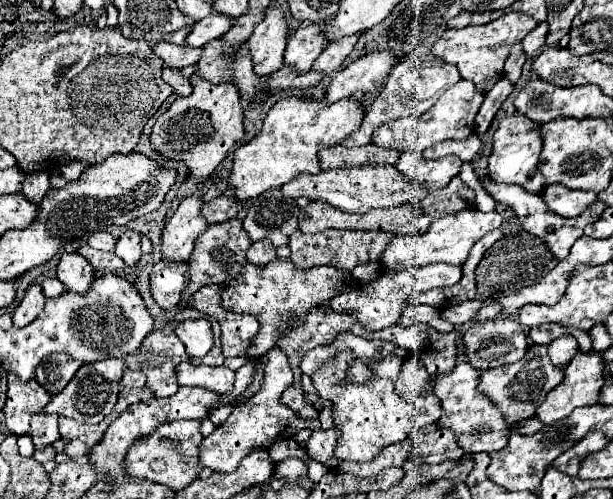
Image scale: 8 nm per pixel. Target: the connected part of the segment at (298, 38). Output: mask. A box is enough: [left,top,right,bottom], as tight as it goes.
[285,22,329,72]

